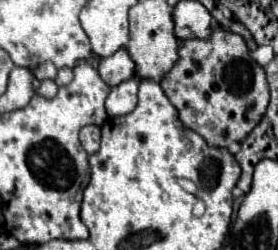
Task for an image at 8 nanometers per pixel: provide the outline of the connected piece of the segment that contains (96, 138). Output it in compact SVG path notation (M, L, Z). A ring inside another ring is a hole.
M84 126L80 130L80 142L88 154L94 154L100 146L100 128L98 126Z

